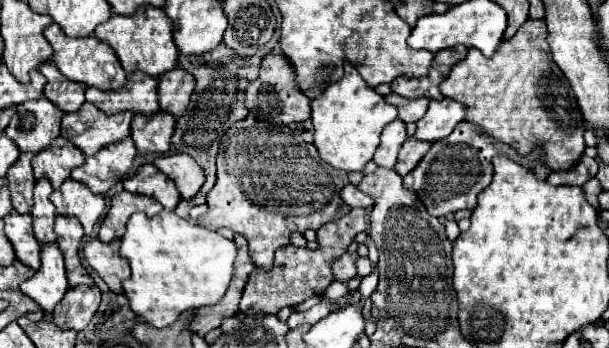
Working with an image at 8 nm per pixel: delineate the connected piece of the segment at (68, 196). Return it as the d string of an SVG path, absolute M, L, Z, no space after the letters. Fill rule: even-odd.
M67 179L59 189L55 189L51 193L51 201L57 207L57 213L75 215L87 235L105 209L105 197L93 195L89 187L83 187L83 183L75 179Z

